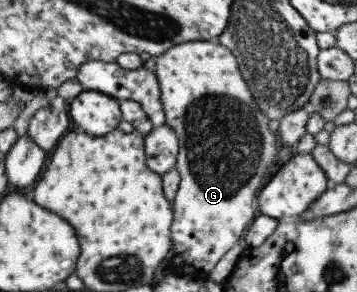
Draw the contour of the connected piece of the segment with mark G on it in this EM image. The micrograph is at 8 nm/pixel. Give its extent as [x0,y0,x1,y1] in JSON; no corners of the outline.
[149,40,281,276]

